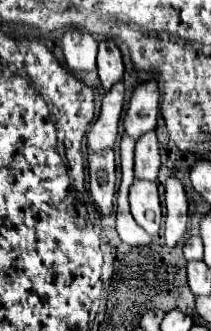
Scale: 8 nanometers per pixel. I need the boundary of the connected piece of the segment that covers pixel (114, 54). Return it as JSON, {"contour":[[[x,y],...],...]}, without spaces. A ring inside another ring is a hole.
{"contour":[[[101,41],[99,43],[99,55],[97,55],[97,69],[101,87],[109,91],[115,83],[123,79],[123,61],[119,47],[113,41]]]}

